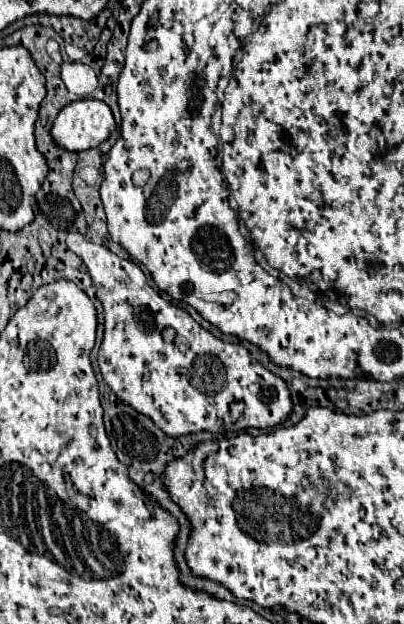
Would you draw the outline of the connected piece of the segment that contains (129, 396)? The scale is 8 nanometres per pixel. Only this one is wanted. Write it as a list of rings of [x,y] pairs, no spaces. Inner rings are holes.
[[[71,232],[67,236],[67,246],[75,252],[87,266],[93,284],[97,288],[97,298],[103,304],[105,312],[105,336],[99,350],[99,368],[107,386],[115,392],[115,396],[135,408],[139,414],[149,416],[157,428],[161,428],[167,436],[185,436],[193,432],[225,432],[225,430],[245,430],[245,428],[273,428],[283,424],[293,410],[291,396],[287,384],[263,368],[259,362],[251,360],[249,352],[241,344],[229,344],[205,328],[201,328],[183,308],[173,306],[171,302],[163,300],[157,290],[147,284],[145,274],[141,268],[117,254],[109,252],[105,246],[93,244],[85,240],[83,234]],[[209,354],[209,360],[201,358]],[[149,372],[149,380],[143,382],[143,374]],[[197,382],[203,382],[203,388],[195,388]],[[235,402],[243,402],[243,414],[233,422],[231,420],[231,406]]]

